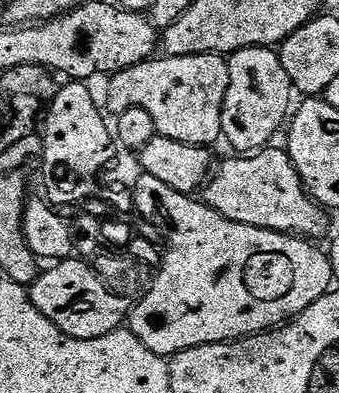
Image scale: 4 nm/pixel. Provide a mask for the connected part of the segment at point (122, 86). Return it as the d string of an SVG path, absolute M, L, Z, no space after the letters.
M190 55L189 57L156 57L147 59L144 63L133 65L124 71L118 71L110 76L111 88L107 91L106 110L118 113L130 107L140 107L153 117L153 125L156 132L164 139L181 141L190 147L210 148L211 143L220 142L223 126L221 125L221 113L225 93L229 89L229 69L227 59L222 55Z

